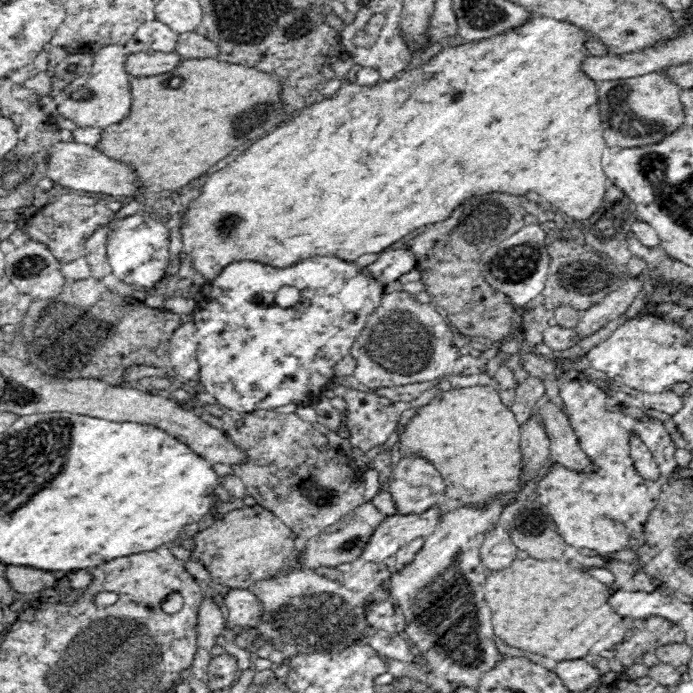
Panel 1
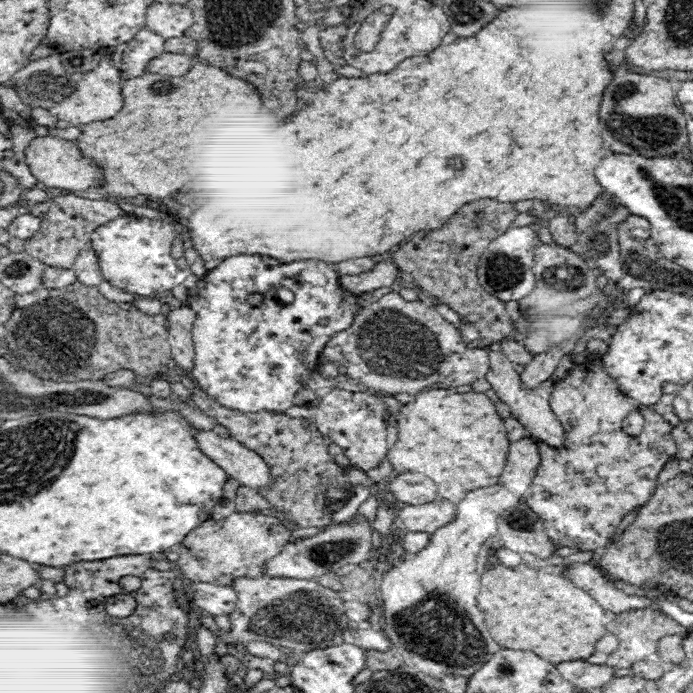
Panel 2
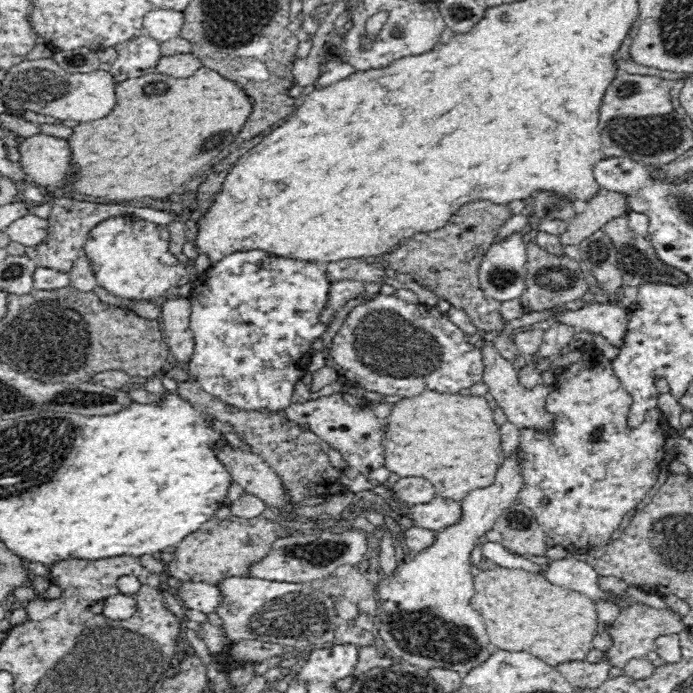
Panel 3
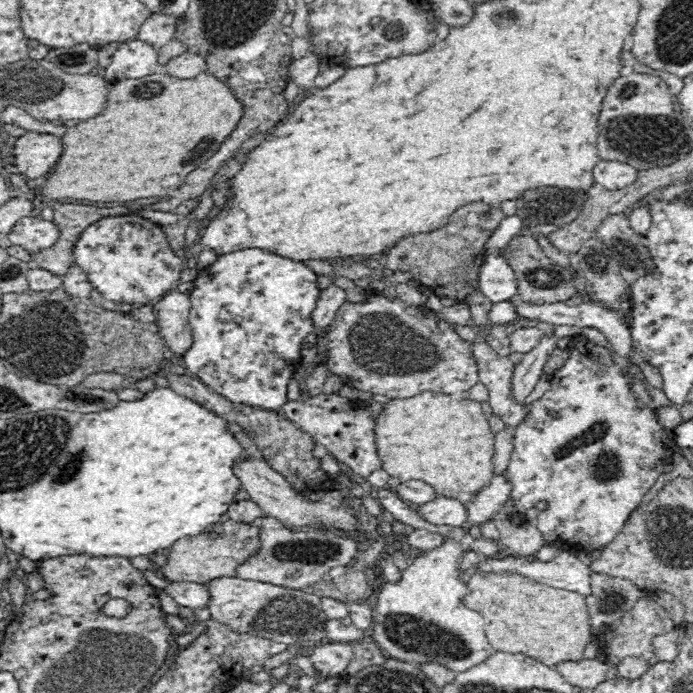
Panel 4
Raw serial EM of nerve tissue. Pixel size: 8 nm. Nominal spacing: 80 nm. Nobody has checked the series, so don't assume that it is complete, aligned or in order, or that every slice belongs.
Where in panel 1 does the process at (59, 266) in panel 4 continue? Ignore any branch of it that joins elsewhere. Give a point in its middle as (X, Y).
(64, 226)

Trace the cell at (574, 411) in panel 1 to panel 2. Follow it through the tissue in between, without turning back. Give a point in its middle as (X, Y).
(582, 494)

